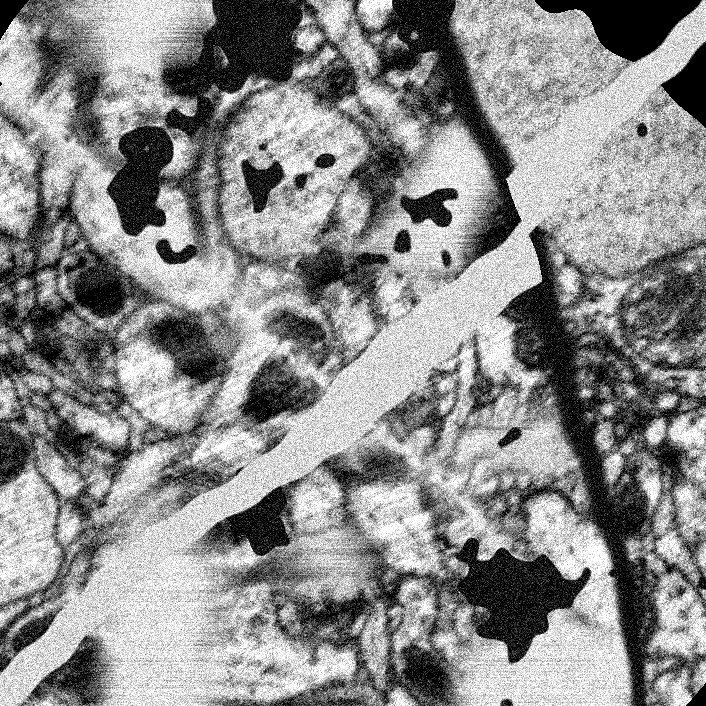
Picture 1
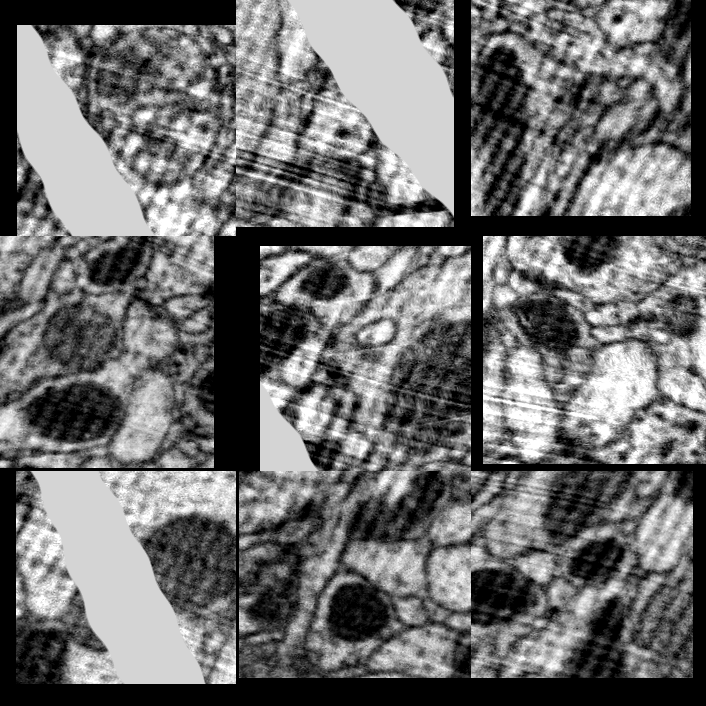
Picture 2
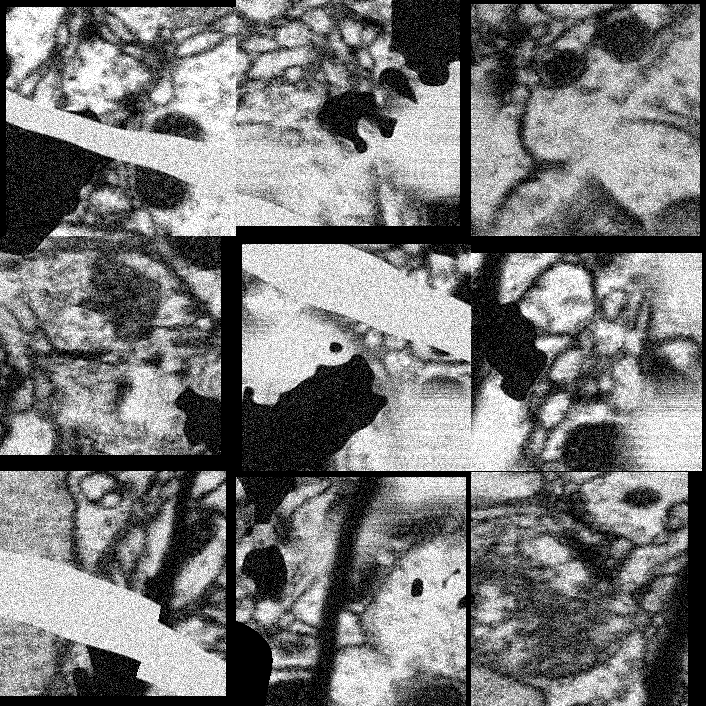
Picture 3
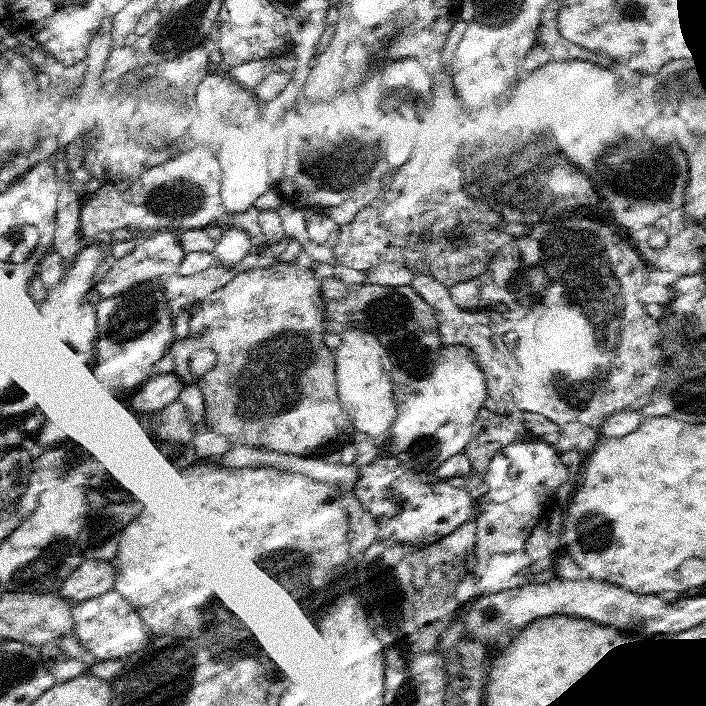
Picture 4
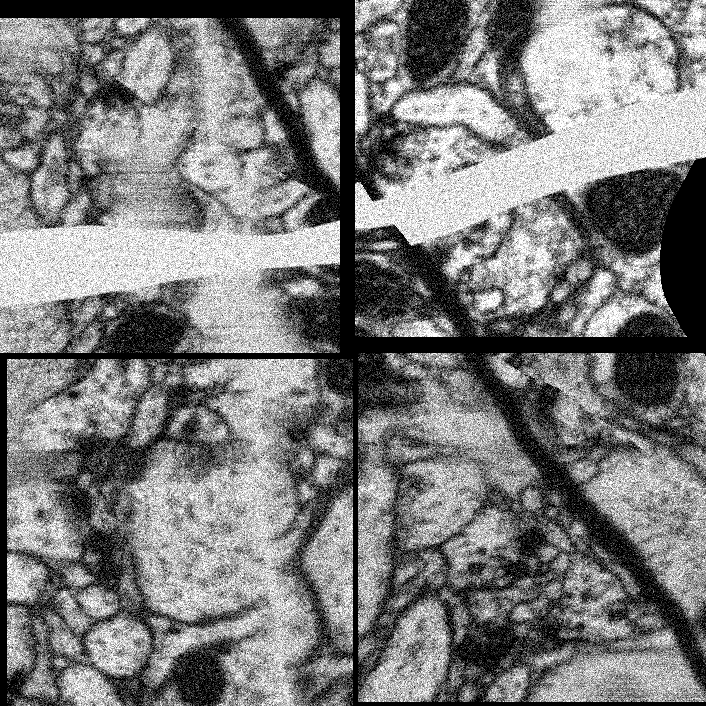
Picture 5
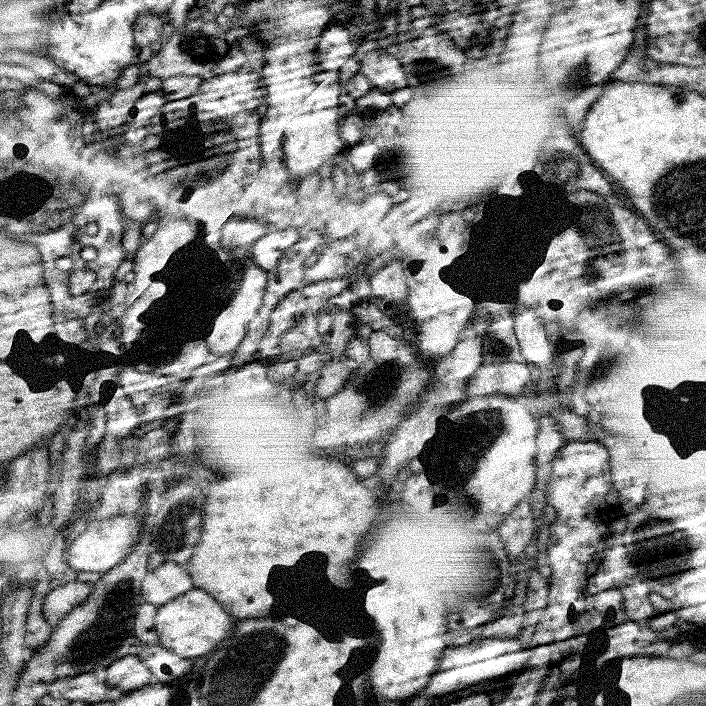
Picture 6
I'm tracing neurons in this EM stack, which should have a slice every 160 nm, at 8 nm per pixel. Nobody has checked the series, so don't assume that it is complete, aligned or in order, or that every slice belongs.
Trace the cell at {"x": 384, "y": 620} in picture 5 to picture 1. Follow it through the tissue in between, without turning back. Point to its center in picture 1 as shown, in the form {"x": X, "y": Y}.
{"x": 104, "y": 297}

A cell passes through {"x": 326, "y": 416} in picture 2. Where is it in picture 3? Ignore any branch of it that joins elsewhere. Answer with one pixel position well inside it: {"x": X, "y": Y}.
{"x": 197, "y": 633}

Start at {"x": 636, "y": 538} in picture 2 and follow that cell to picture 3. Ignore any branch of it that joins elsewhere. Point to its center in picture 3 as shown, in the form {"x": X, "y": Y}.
{"x": 562, "y": 118}

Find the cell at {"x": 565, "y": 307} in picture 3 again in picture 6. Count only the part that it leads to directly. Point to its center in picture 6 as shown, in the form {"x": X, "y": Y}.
{"x": 335, "y": 50}

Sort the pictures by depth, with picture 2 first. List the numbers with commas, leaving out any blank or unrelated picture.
2, 4, 3, 6, 1, 5

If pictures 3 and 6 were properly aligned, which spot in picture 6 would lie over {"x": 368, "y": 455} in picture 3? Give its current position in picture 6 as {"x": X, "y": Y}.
{"x": 411, "y": 621}

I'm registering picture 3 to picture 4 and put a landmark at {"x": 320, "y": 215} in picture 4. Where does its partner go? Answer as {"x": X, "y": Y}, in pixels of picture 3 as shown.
{"x": 372, "y": 37}

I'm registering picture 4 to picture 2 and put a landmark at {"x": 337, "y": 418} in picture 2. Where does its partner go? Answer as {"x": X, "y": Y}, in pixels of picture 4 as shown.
{"x": 174, "y": 422}

